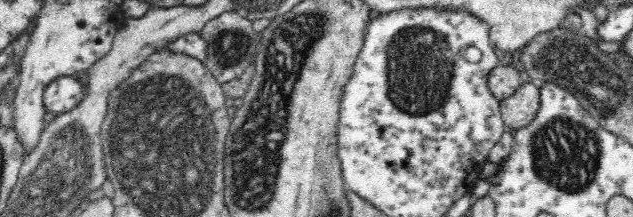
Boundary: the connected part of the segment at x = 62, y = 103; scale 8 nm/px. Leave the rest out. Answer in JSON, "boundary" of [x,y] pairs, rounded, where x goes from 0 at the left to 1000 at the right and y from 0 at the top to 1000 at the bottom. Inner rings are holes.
{"boundary":[[[96,350],[79,378],[68,429],[68,475],[73,512],[103,521],[122,493],[134,456],[137,392],[128,364],[112,350]]]}

